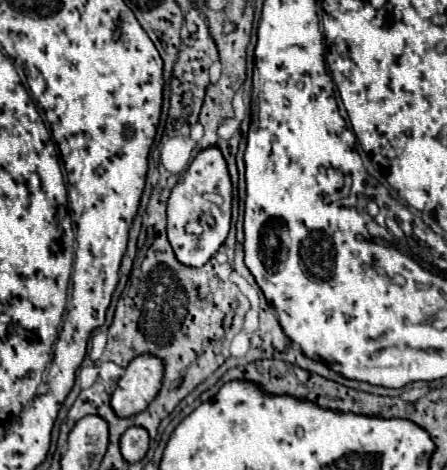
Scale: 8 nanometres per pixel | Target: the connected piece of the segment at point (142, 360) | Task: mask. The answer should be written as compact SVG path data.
M150 355L136 357L118 381L110 405L118 417L132 417L142 413L158 395L162 385L162 363Z

